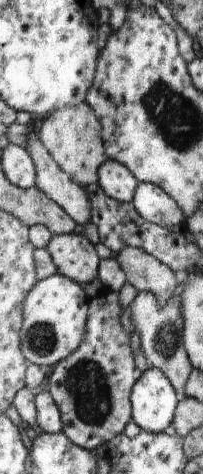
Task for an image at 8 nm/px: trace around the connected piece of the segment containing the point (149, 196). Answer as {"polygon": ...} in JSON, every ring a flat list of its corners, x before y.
{"polygon":[[140,182,131,203,138,214,152,224,162,225,168,230,178,230,184,226,186,218,180,207,158,185]]}

